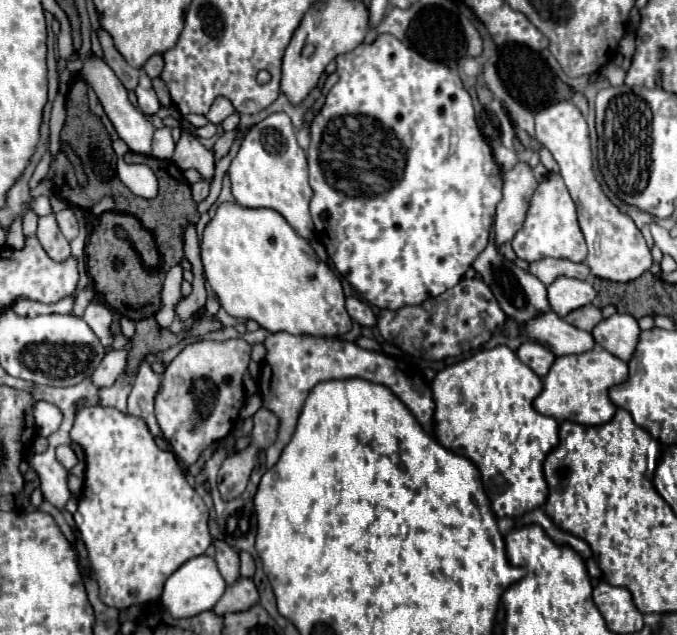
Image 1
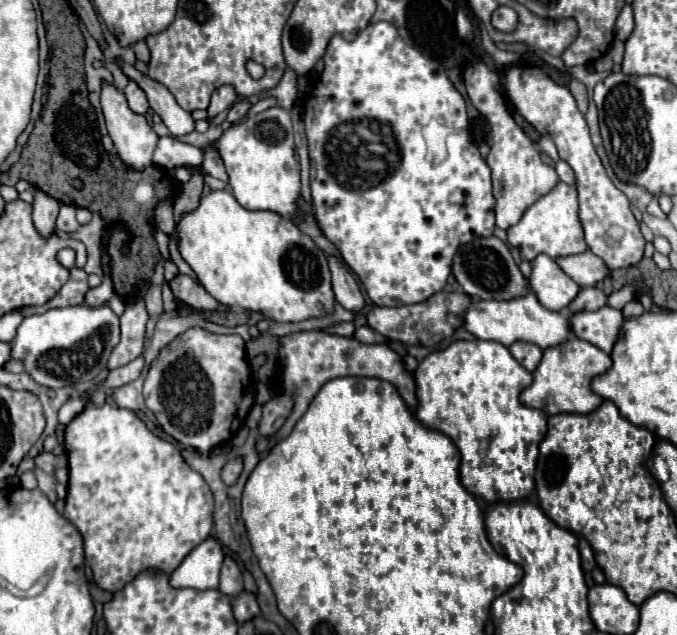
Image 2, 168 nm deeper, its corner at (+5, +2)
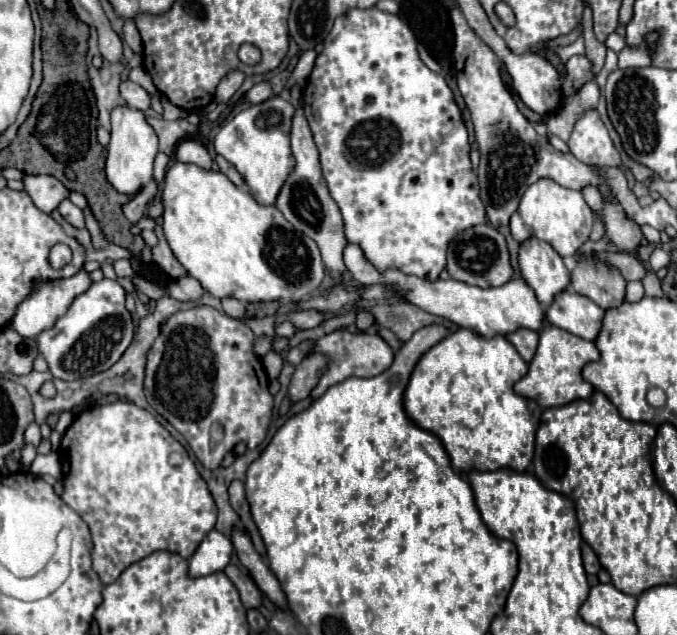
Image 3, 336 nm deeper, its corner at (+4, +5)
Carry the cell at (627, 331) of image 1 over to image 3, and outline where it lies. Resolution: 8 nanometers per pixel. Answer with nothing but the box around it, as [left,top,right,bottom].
[545,292,603,340]

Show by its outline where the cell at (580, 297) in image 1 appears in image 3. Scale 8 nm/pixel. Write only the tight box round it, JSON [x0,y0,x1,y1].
[519,238,569,308]

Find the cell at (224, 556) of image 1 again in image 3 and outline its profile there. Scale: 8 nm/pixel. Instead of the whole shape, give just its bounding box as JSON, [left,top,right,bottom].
[223,566,261,610]

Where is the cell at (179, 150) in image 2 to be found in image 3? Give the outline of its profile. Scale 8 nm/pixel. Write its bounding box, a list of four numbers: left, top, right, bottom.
[213,96,293,204]

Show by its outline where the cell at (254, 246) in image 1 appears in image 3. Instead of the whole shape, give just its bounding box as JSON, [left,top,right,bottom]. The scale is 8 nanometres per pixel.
[161,162,325,302]

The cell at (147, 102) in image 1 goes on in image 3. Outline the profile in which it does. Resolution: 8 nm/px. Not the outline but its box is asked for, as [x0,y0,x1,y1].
[119,80,149,112]

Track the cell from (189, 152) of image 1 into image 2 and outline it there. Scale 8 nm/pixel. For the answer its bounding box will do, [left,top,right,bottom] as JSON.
[122,65,194,137]

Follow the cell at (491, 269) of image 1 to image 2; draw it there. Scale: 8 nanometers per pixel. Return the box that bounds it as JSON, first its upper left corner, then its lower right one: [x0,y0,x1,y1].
[452,237,530,301]

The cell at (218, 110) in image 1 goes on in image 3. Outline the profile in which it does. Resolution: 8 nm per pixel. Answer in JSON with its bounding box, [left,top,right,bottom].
[215,70,245,102]

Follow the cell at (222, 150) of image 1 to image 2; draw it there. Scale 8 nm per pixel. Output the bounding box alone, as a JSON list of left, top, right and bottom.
[196,143,228,181]

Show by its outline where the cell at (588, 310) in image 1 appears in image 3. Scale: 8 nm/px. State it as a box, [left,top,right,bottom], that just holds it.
[569,252,625,310]

